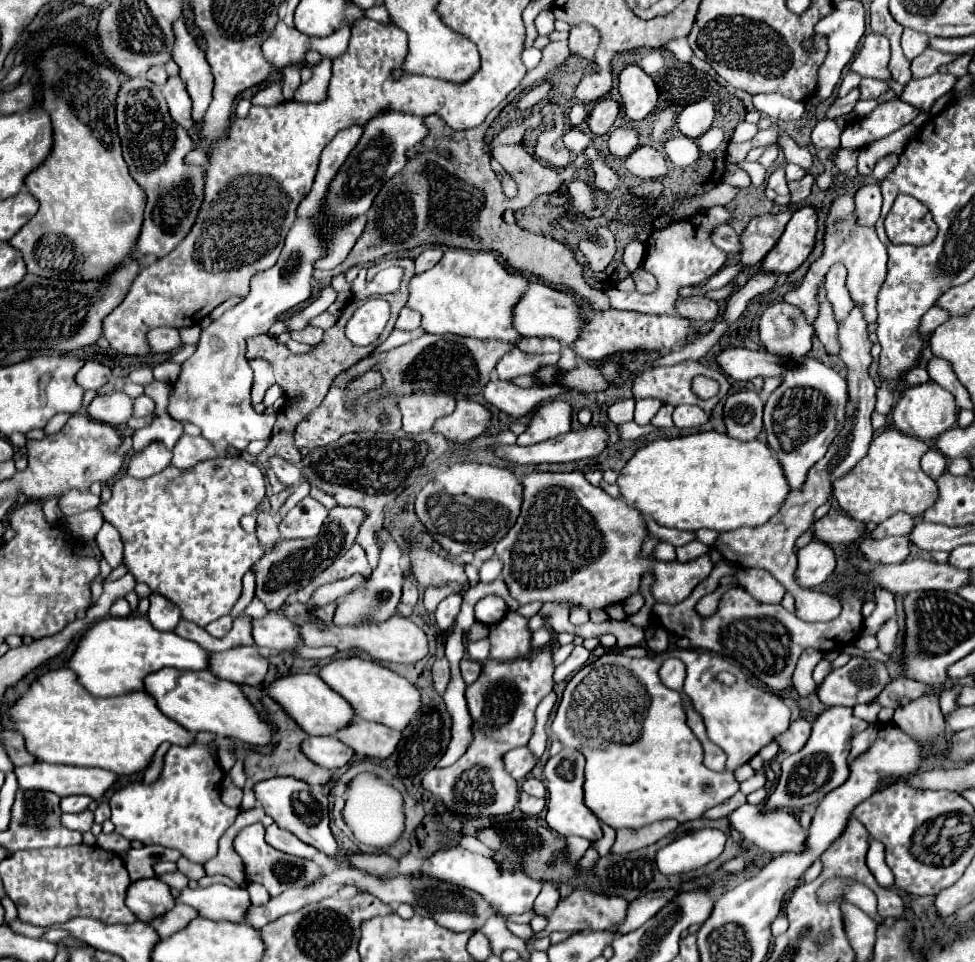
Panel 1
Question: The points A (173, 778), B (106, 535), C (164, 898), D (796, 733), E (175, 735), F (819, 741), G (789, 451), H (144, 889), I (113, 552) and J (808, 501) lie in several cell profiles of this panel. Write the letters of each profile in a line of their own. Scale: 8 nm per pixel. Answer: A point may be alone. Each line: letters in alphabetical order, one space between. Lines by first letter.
A
B I
C H
D
E
F
G
J

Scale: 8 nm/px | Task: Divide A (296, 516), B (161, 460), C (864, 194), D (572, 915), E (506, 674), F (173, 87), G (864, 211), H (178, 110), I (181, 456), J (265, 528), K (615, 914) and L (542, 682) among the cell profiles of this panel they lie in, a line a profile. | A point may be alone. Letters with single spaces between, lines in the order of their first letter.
A
B
C G
D K
E L
F H
I
J

